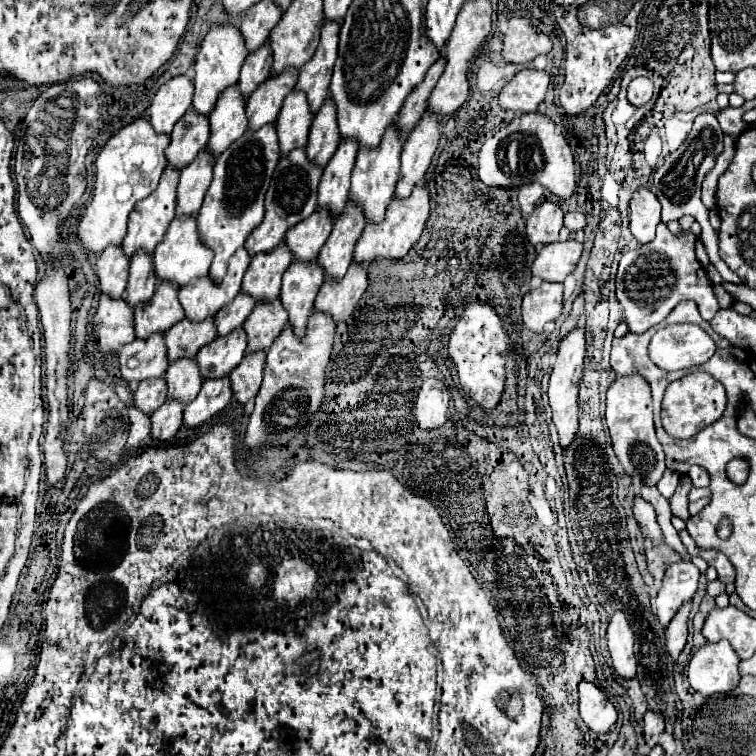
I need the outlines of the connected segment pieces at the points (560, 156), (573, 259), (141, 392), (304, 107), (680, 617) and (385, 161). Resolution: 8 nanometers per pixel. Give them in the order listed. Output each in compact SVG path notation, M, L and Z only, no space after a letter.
M518 114L508 126L500 128L486 140L478 154L478 176L488 186L514 188L530 182L540 182L558 198L570 198L576 190L574 156L566 138L556 130L556 124L544 114Z
M566 240L548 244L538 252L532 264L532 274L548 282L564 282L564 278L576 268L580 256L582 256L580 242Z
M150 378L142 380L138 390L134 392L134 406L144 414L152 414L160 408L168 398L168 386L164 378Z
M292 90L290 96L286 96L284 100L276 122L278 122L278 140L282 156L286 156L290 150L298 146L306 146L308 130L312 124L312 112L306 94Z
M692 602L682 604L682 608L678 610L678 614L672 618L672 622L666 628L666 648L670 652L670 656L676 660L678 654L682 652L684 644L686 644L686 636L688 636L688 614L690 614L690 606Z
M390 124L390 128L386 128L386 136L382 136L382 144L378 144L378 148L374 150L370 148L370 152L366 152L364 148L358 150L356 166L352 170L350 198L356 204L364 206L364 216L368 222L380 222L384 218L386 206L390 204L390 198L394 196L396 180L400 174L400 152L402 152L402 140L400 140L400 132L396 124Z

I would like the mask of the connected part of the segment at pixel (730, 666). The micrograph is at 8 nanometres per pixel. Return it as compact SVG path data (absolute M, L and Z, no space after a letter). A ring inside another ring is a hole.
M728 640L704 644L688 664L688 682L702 696L730 692L738 686L738 654Z

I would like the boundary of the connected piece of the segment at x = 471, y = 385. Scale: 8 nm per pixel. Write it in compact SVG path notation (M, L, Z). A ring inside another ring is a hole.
M476 300L464 306L464 312L458 316L458 322L454 324L454 330L450 334L448 358L456 368L462 390L468 394L468 398L478 402L484 412L492 412L502 398L508 346L510 338L504 330L504 322L490 304Z

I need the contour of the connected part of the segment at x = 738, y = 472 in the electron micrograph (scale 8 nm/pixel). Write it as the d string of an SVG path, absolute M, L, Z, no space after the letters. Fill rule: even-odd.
M734 458L732 462L728 462L726 474L734 484L744 484L748 478L748 462L742 458Z

